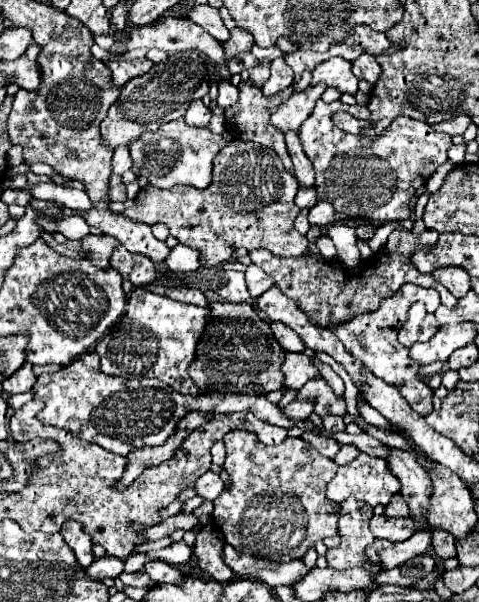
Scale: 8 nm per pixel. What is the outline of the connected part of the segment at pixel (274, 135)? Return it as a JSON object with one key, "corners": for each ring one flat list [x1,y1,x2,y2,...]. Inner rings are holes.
{"corners":[[241,82,241,84,239,84,239,92,241,92,239,100,237,100,231,108,225,110,225,128,227,128,227,132,229,132,235,140,251,140,251,142,257,142,257,144,261,144,261,146,273,148,273,150,279,154,279,158,283,160,285,168,287,168,289,172,293,172,293,164,291,164,291,158,289,158,287,146,285,146,285,136,283,136,279,130,275,130,275,128,271,126,271,122,269,122,269,116,277,110,277,106,281,106,281,102,291,96,291,88,275,94,273,98,267,98,267,96,263,96,261,88,257,88,255,84,251,84,251,82]]}

